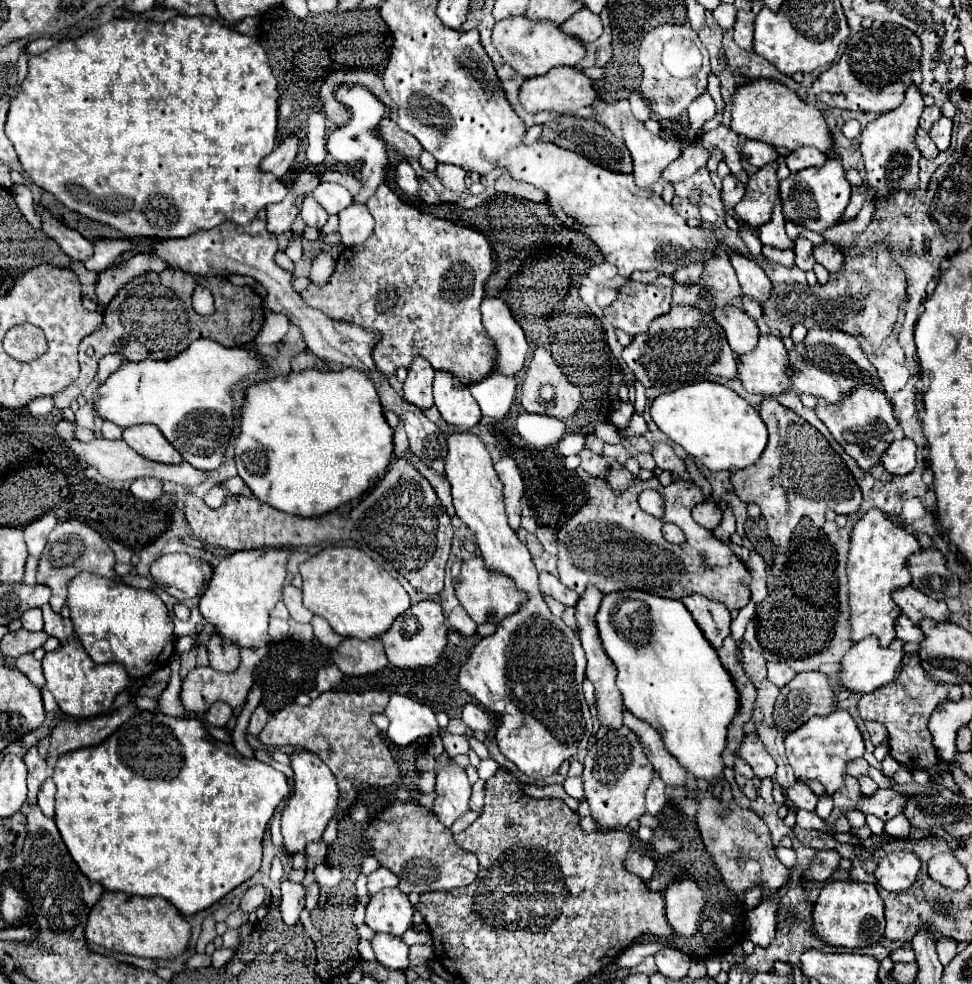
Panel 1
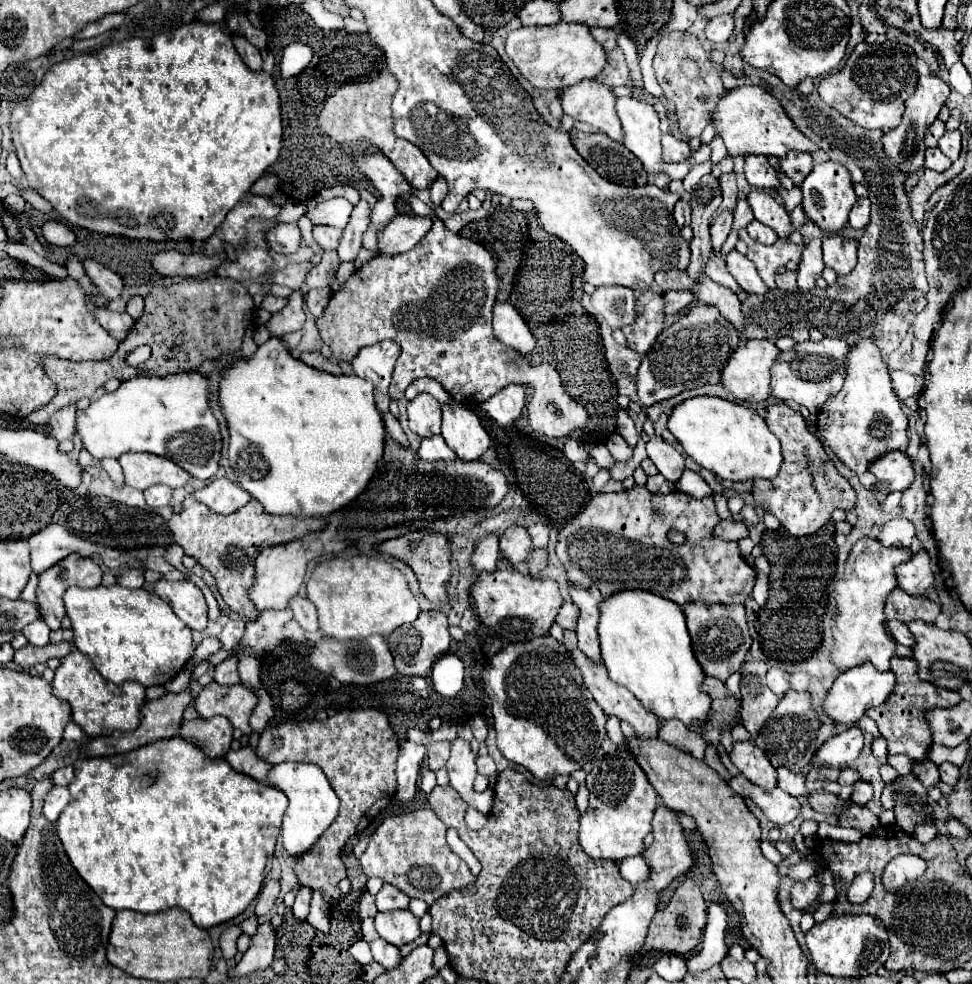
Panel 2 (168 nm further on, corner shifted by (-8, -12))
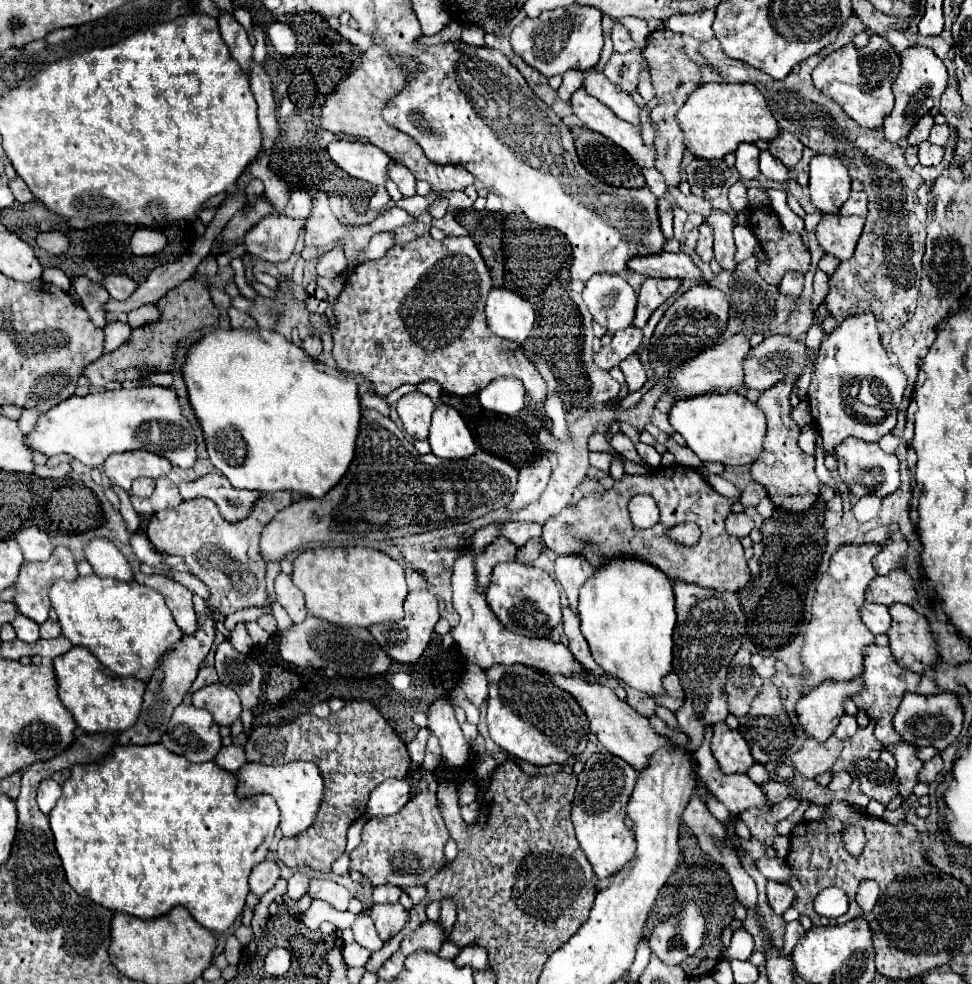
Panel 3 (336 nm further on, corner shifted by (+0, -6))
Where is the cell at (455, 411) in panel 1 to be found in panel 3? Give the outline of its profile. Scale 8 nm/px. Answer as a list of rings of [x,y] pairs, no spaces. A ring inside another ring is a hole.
[[[438,405],[432,415],[430,447],[440,459],[466,459],[476,453],[476,441],[460,413],[450,405]]]

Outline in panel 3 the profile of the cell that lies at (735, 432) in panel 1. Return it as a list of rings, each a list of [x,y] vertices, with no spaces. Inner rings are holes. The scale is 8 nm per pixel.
[[[708,393],[686,401],[676,401],[670,411],[670,425],[686,439],[688,447],[702,463],[720,461],[724,465],[750,465],[762,453],[766,435],[766,417],[758,405],[740,393]]]

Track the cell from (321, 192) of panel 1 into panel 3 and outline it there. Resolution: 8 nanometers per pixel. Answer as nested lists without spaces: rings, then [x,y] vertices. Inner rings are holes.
[[[292,191],[288,205],[284,207],[284,211],[280,211],[280,215],[298,219],[298,217],[306,217],[310,211],[310,197],[304,191]]]

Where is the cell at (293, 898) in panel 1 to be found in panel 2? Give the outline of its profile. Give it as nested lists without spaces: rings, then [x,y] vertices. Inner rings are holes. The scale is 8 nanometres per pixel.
[[[300,887],[300,891],[296,893],[296,901],[292,905],[292,913],[298,921],[306,921],[308,917],[308,911],[310,911],[310,897],[312,897],[312,891],[308,887]]]

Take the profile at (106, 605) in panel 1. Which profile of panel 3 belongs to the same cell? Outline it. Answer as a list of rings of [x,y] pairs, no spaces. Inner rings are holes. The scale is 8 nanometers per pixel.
[[[94,573],[74,581],[58,579],[50,587],[50,601],[58,613],[62,635],[72,645],[88,647],[118,677],[146,681],[164,651],[182,637],[164,597],[136,581],[102,579]]]

